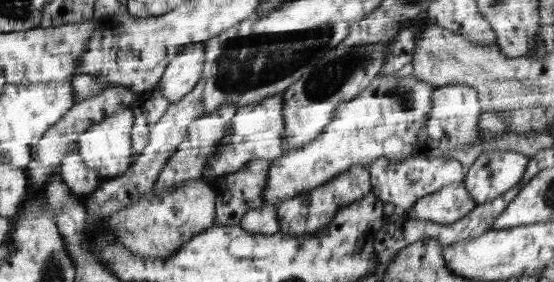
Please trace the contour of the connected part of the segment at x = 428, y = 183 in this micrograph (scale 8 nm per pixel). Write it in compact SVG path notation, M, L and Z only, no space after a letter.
M412 155L405 162L392 162L386 158L377 159L368 171L371 173L372 193L380 200L396 205L401 211L408 211L414 203L426 195L441 191L445 186L459 183L465 177L463 165L455 159L425 159Z

